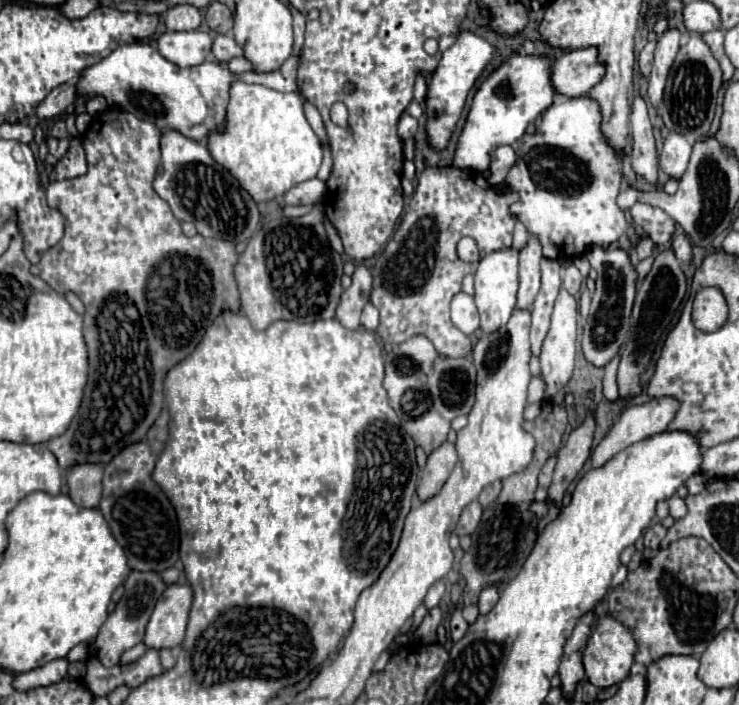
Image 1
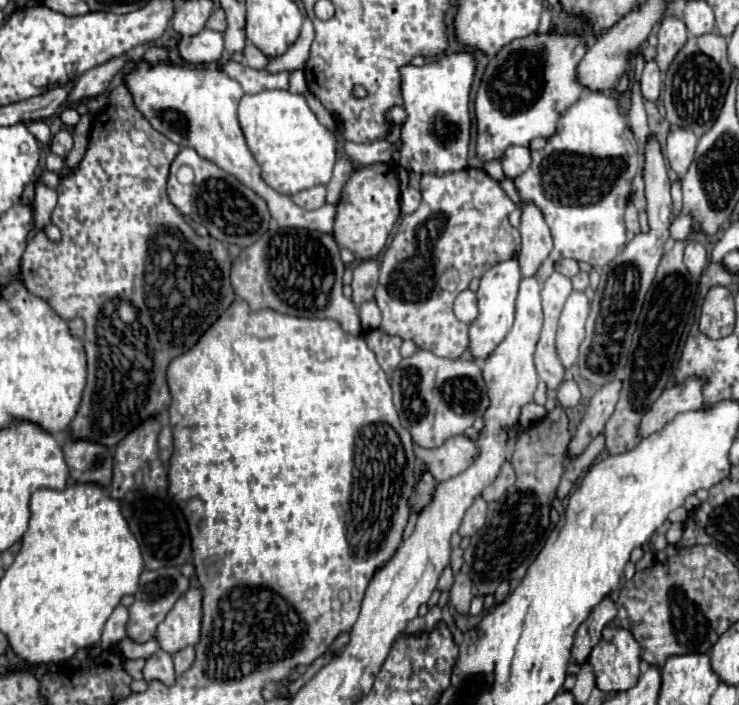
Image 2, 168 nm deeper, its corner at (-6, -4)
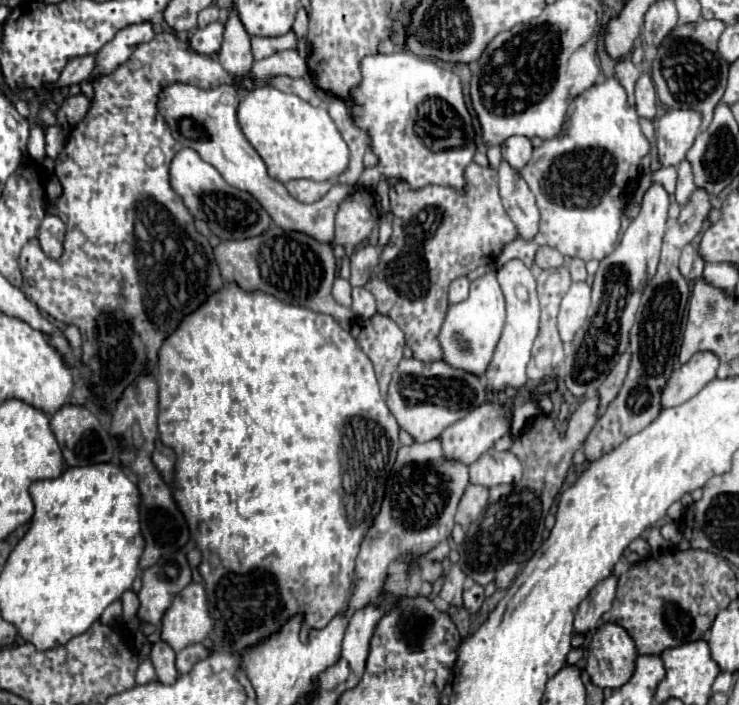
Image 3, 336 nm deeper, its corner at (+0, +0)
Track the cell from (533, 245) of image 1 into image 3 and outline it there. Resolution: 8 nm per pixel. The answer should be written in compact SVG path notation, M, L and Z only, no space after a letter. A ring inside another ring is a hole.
M504 160L498 168L498 174L500 174L500 198L510 220L516 224L518 236L524 240L534 240L540 226L540 210L536 206L536 198L524 184L522 176L514 168L510 168Z

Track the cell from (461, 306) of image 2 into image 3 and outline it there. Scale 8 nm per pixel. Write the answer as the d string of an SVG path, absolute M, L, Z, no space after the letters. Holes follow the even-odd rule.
M462 276L462 278L456 278L456 280L450 284L450 294L448 294L448 300L450 300L450 304L464 302L464 300L468 298L468 286L470 286L470 282L466 280L466 276Z

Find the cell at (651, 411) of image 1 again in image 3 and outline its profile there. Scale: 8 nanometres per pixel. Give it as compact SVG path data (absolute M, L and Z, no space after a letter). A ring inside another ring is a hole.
M696 352L686 364L672 372L662 390L662 408L678 406L696 396L710 380L716 378L718 360L712 352Z

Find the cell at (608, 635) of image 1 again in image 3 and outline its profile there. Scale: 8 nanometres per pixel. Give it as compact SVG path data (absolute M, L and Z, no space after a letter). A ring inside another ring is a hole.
M606 622L590 640L586 672L600 688L620 688L630 680L636 656L638 652L628 632L624 632L618 624Z

